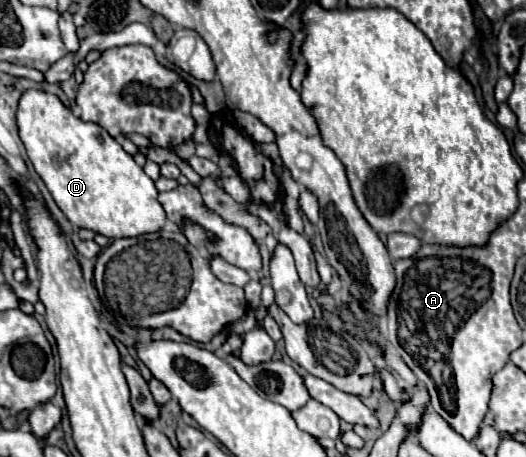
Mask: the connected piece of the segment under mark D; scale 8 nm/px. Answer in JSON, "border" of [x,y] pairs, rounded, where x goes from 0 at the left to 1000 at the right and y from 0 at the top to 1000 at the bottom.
{"border":[[[51,197],[36,219],[32,276],[67,376],[78,385],[101,438],[135,490],[150,499],[169,499],[181,512],[196,512],[203,521],[264,516],[279,508],[298,508],[314,495],[317,473],[298,438],[298,411],[291,394],[272,376],[268,363],[257,359],[253,341],[241,337],[203,284],[196,284],[181,267],[143,258],[139,245],[105,206],[93,206],[86,197]]]}

